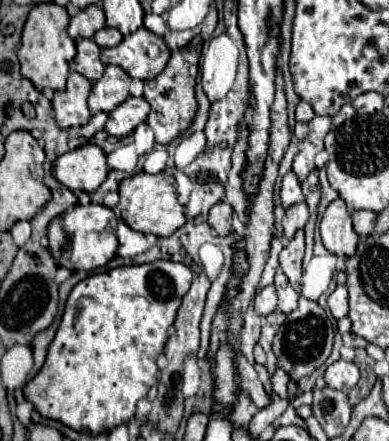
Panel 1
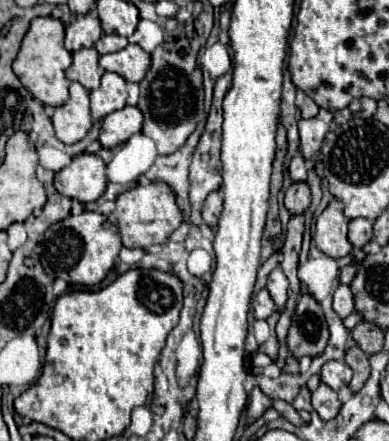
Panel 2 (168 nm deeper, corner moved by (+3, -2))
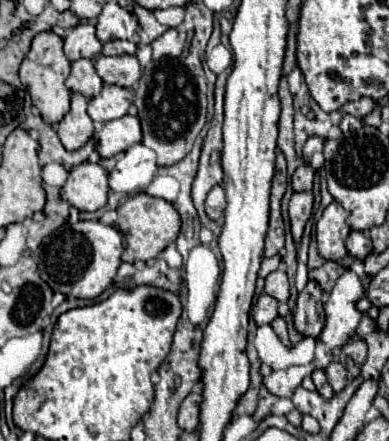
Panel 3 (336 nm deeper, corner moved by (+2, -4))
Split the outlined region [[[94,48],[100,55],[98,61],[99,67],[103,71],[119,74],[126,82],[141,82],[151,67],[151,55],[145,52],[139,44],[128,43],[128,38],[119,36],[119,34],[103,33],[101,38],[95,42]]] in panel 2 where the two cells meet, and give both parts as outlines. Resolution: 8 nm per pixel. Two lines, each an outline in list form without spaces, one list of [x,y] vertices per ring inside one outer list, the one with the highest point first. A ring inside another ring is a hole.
[[[104,34],[95,42],[94,48],[99,55],[118,52],[128,46],[128,38],[119,36],[119,34]]]
[[[128,43],[118,52],[100,55],[98,64],[103,71],[115,72],[126,82],[139,83],[145,78],[151,62],[151,55],[139,44]]]

